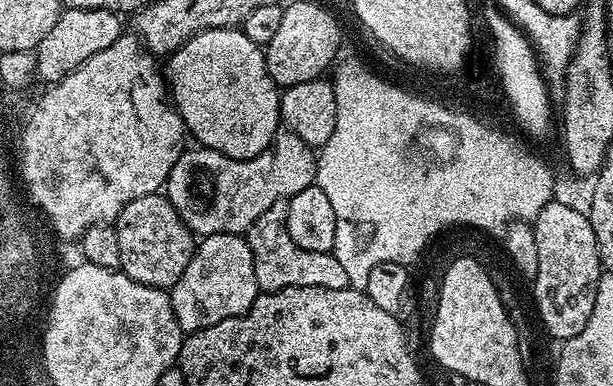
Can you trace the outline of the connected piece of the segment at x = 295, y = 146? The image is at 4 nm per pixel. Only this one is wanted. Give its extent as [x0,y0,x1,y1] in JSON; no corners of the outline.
[165,129,316,237]

